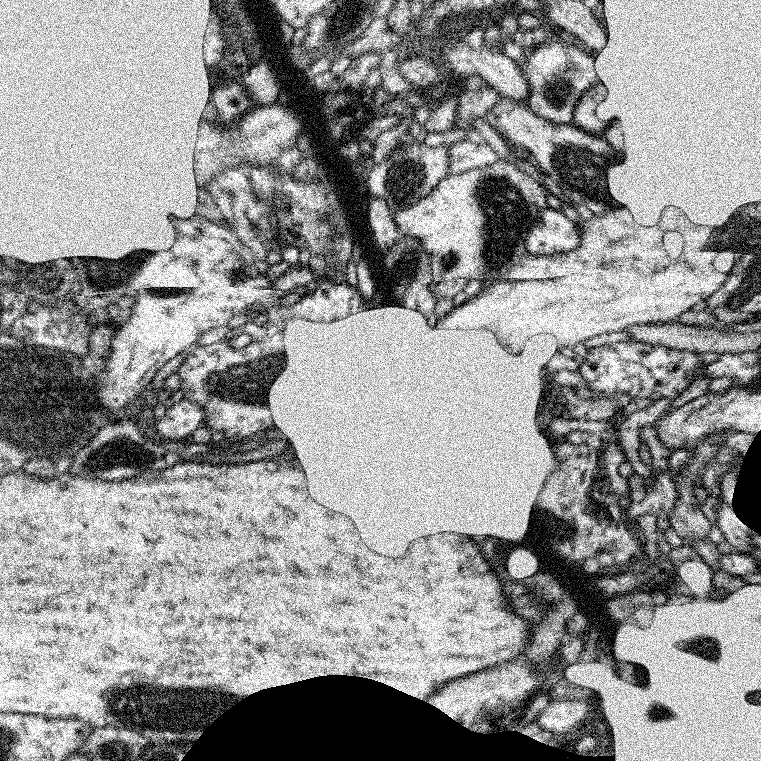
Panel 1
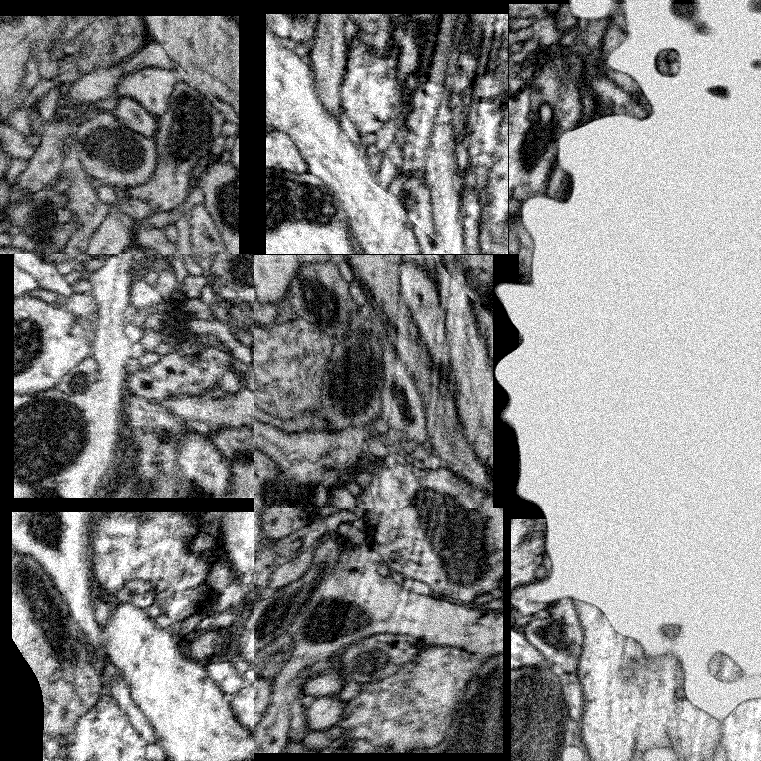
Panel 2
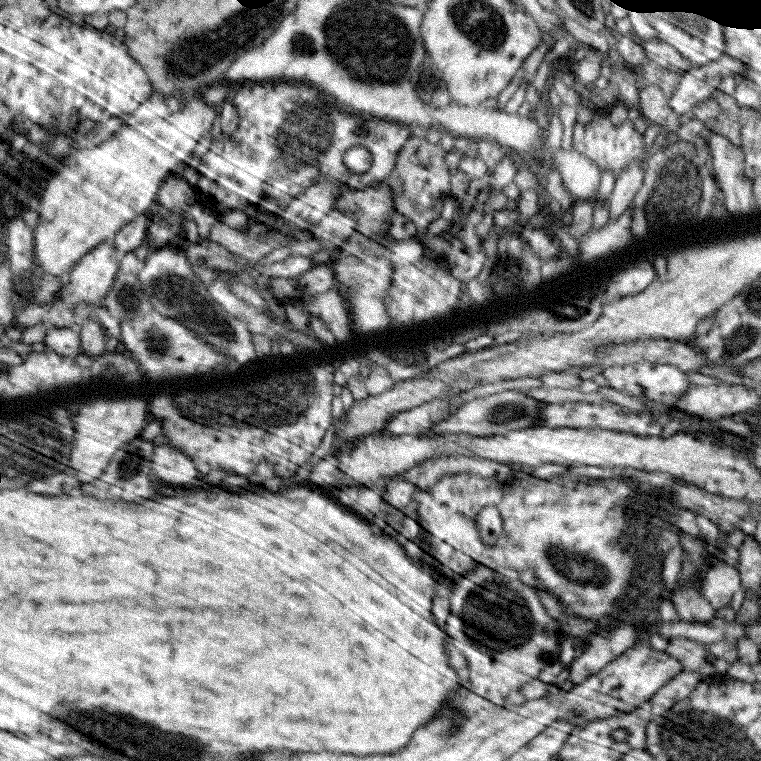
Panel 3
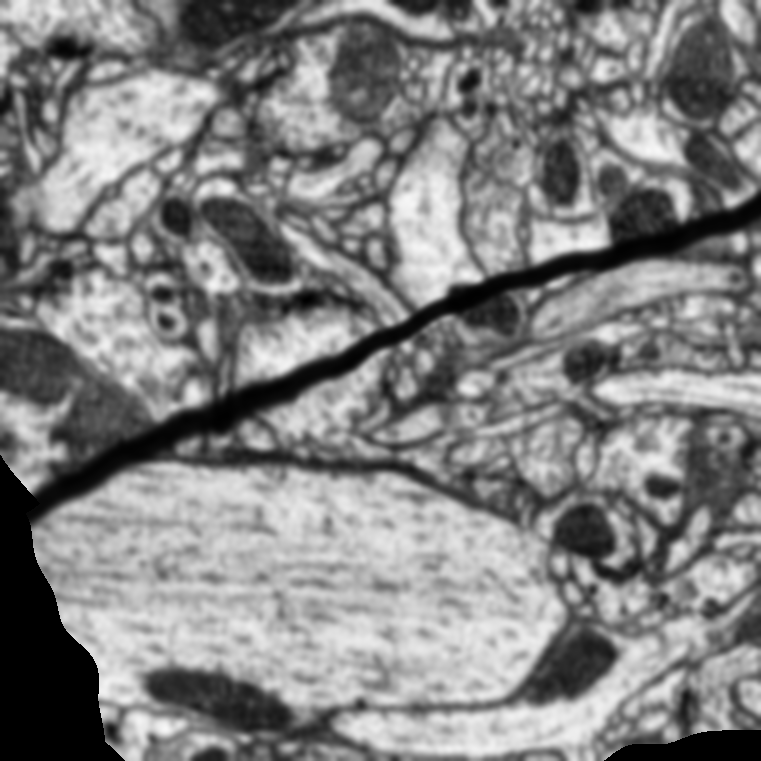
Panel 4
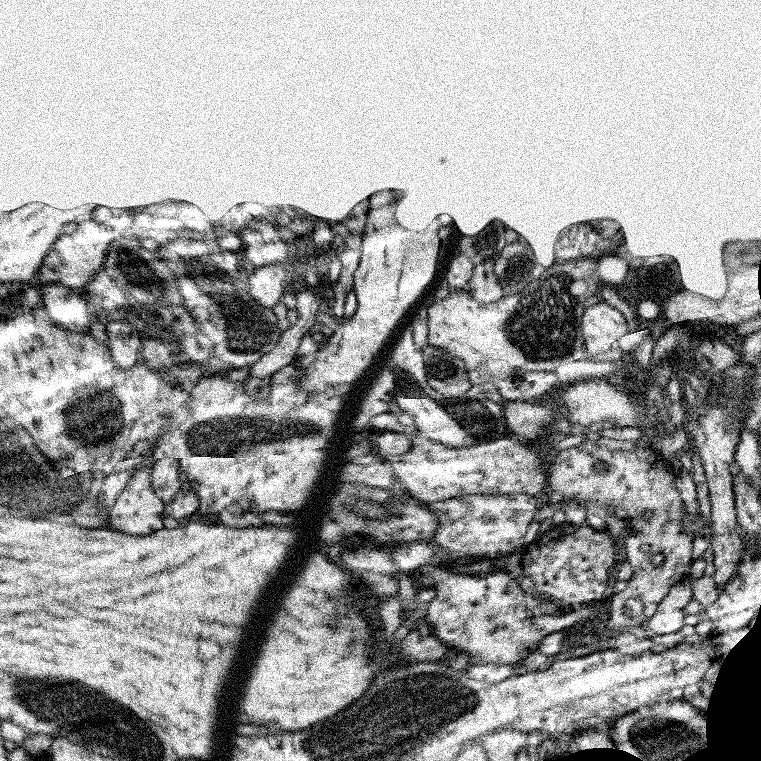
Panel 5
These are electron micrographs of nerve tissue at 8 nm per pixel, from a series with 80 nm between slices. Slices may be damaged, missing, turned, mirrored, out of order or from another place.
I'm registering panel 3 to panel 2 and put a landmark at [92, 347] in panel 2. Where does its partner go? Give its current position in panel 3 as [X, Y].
[463, 101]

